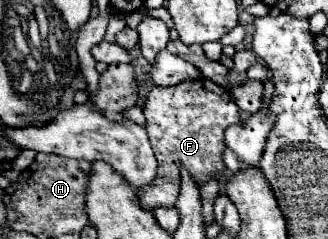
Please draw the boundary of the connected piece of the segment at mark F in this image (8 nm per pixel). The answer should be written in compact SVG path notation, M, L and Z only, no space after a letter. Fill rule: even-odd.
M208 78L190 80L184 84L154 88L148 94L144 114L148 120L146 132L154 148L156 160L160 162L160 176L152 188L136 192L144 210L154 212L156 208L172 208L180 194L180 168L186 168L192 180L202 188L210 180L226 180L224 154L224 130L234 124L242 124L240 108L234 102L230 90L210 82Z

